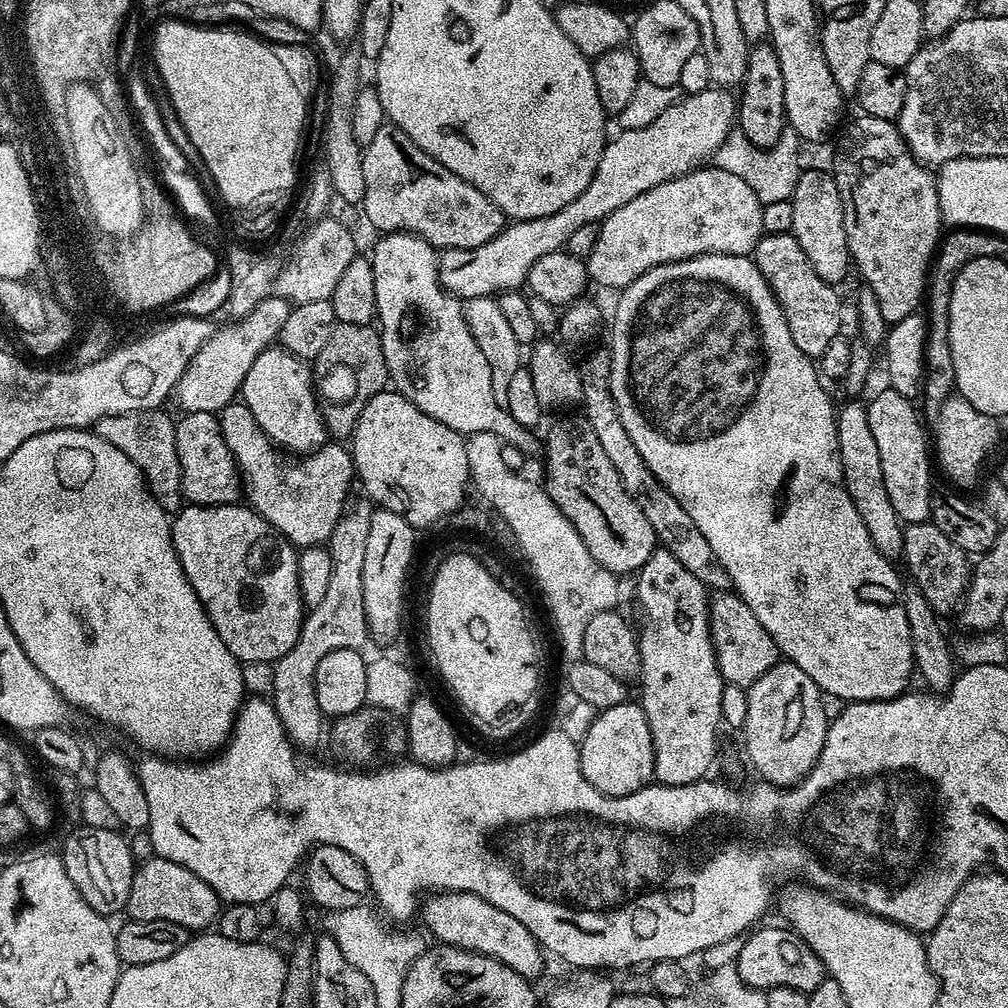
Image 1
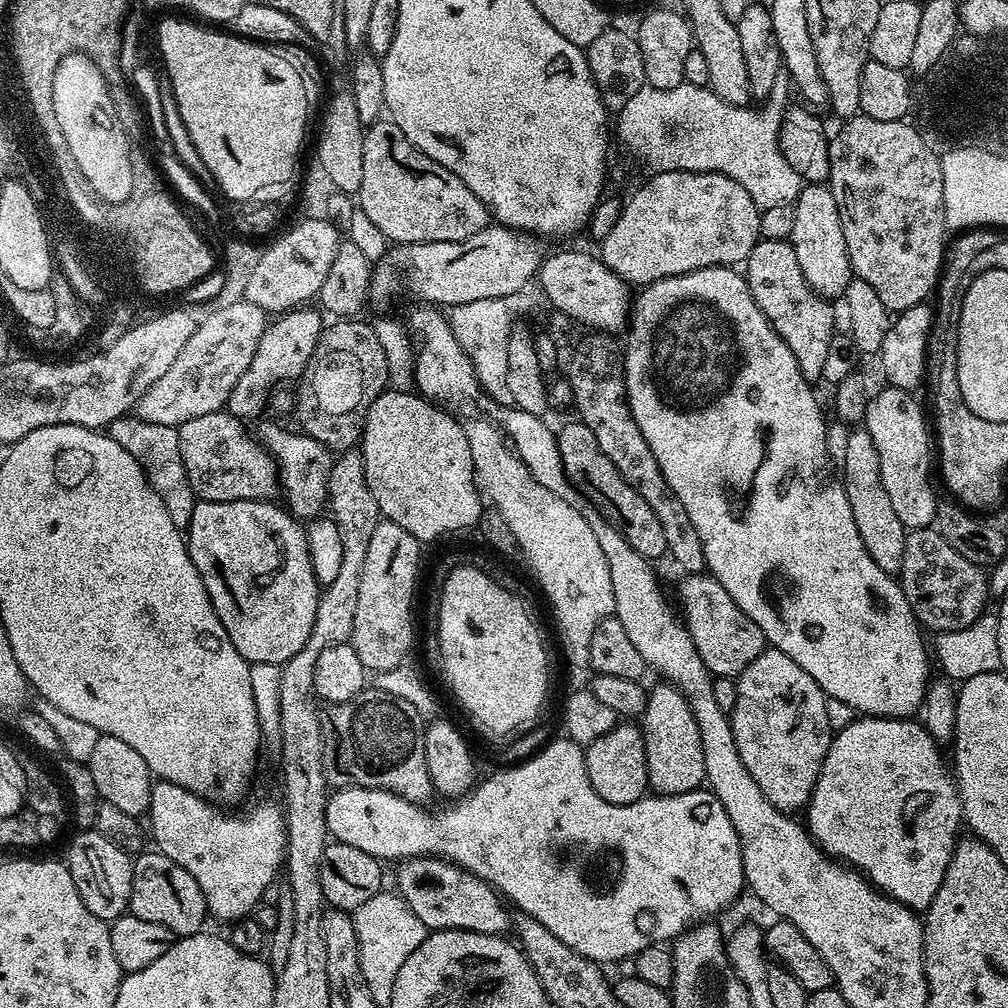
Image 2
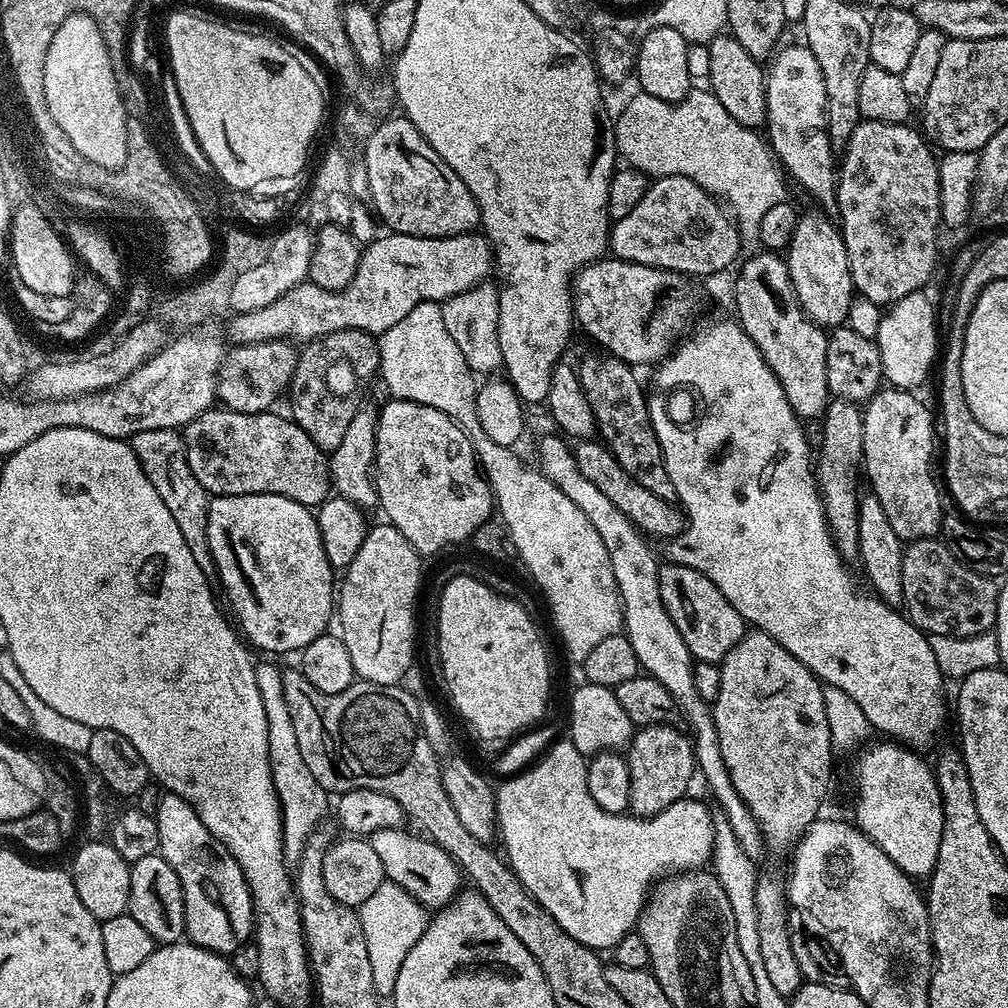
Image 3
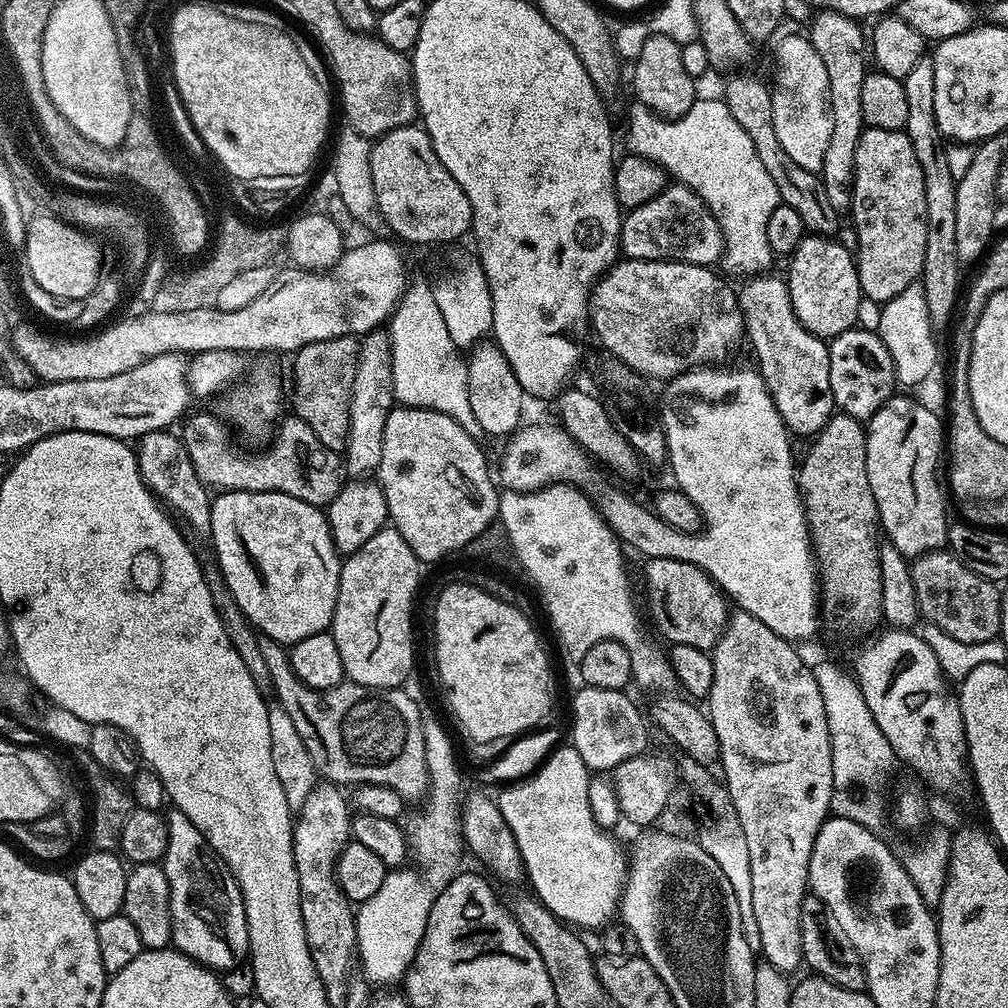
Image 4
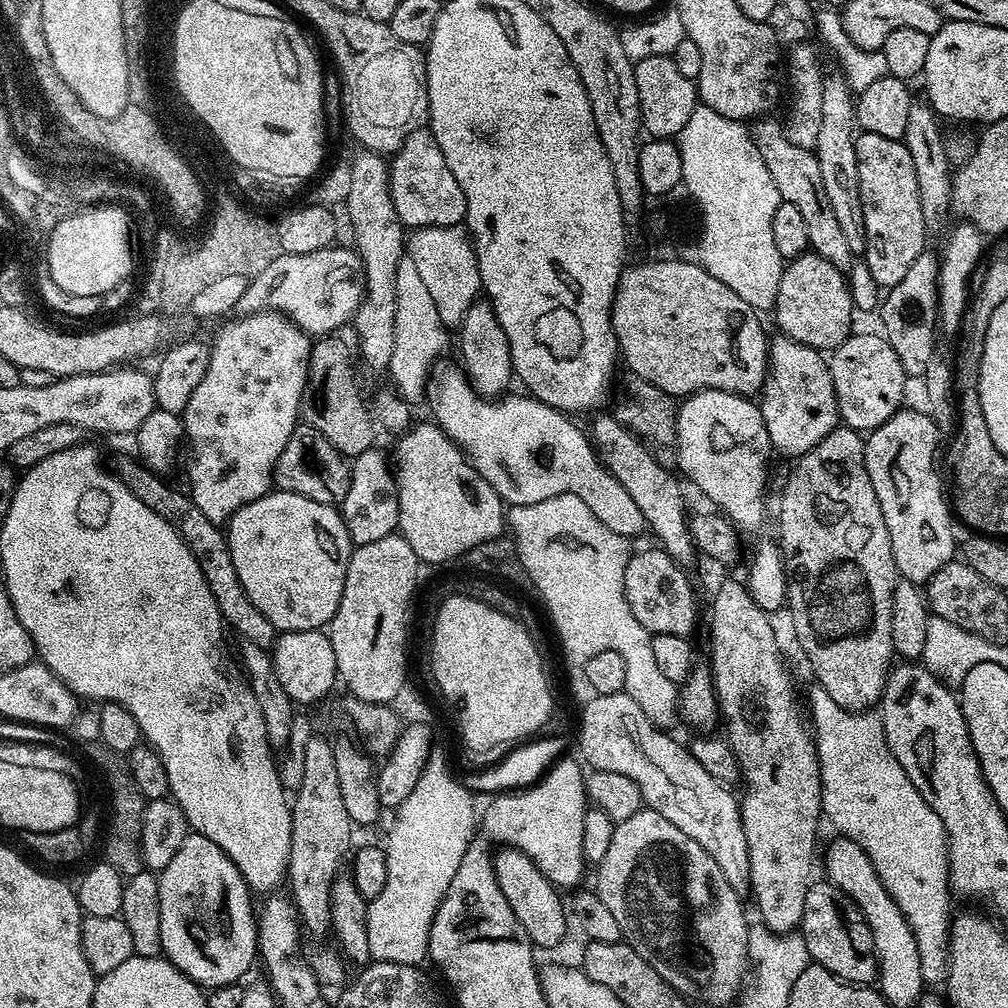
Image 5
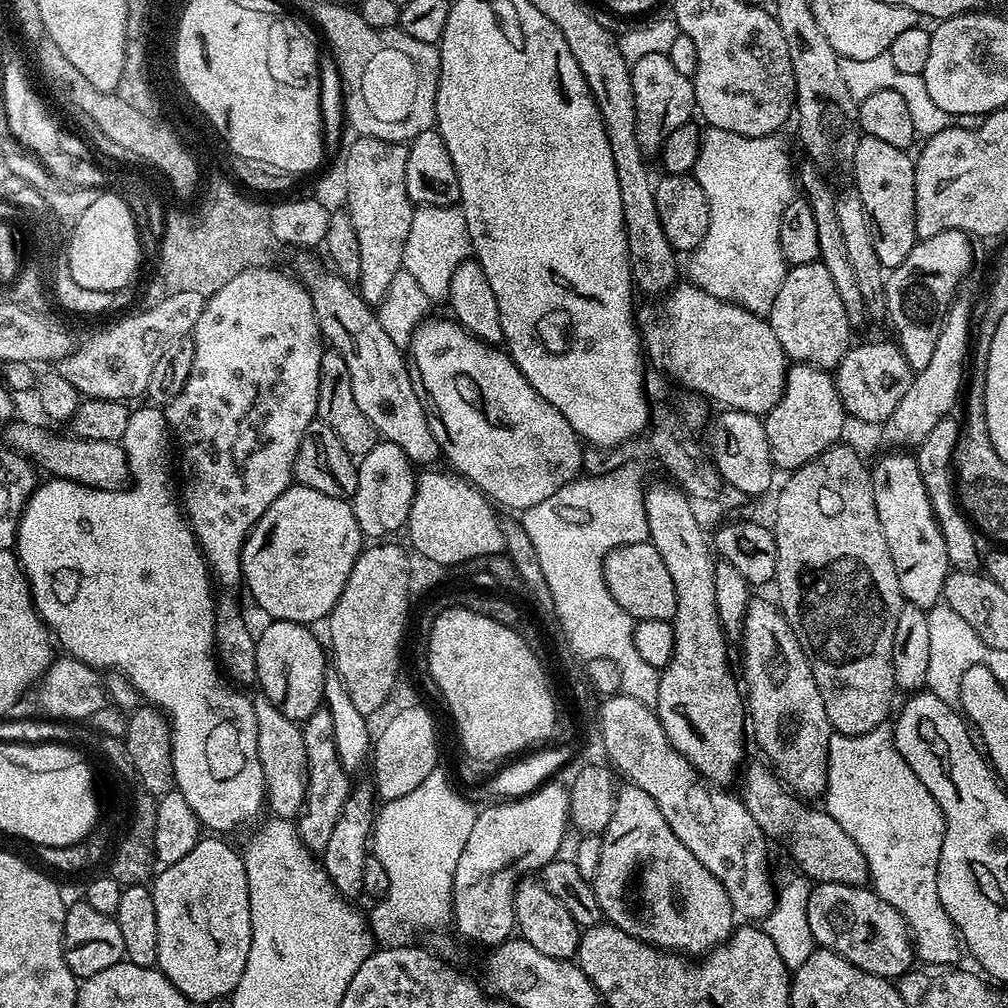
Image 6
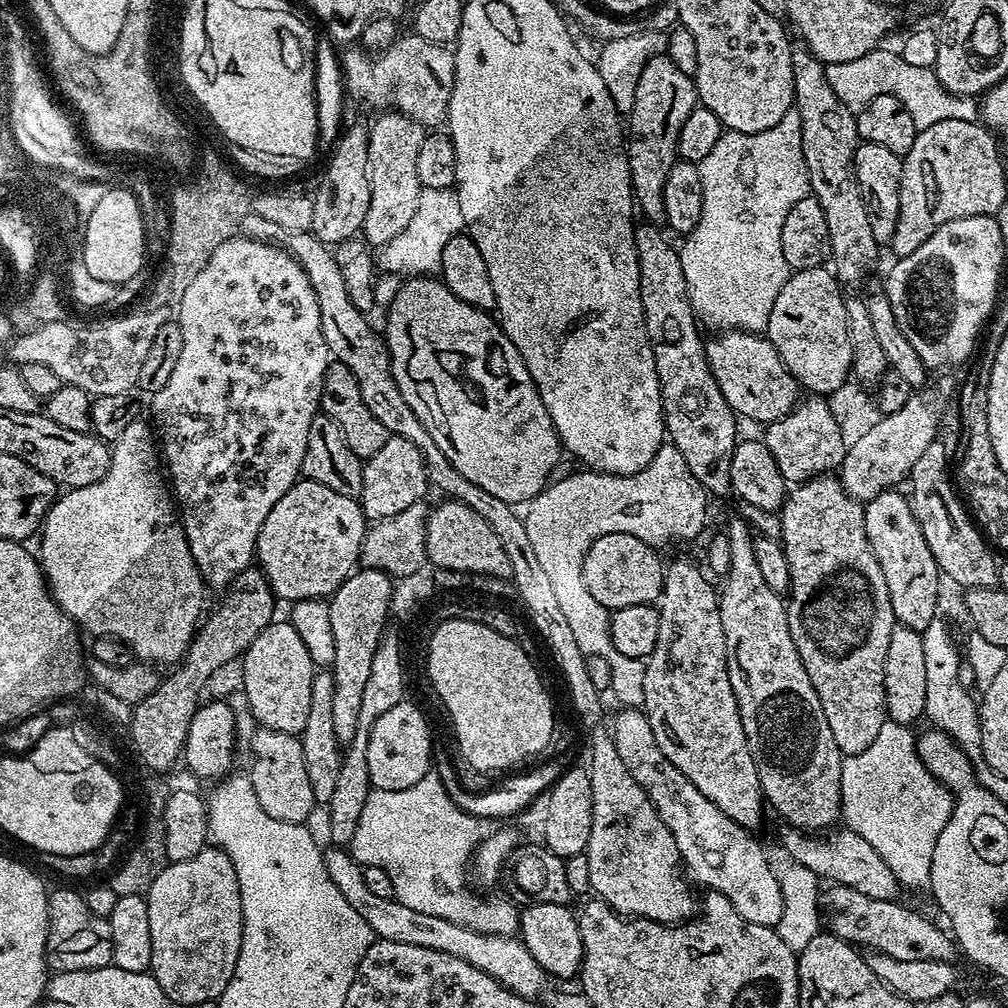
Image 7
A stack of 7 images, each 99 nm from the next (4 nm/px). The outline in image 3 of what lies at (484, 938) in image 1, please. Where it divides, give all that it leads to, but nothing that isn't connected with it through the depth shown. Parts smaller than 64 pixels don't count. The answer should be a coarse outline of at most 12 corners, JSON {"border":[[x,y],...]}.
{"border":[[371,833],[385,877],[423,908],[461,891],[460,865],[432,839]]}

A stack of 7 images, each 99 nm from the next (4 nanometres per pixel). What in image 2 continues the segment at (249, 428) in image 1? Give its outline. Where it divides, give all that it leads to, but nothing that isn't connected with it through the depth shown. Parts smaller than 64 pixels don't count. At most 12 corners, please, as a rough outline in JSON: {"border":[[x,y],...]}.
{"border":[[303,431],[258,432],[278,462],[286,507],[325,511],[333,453]]}

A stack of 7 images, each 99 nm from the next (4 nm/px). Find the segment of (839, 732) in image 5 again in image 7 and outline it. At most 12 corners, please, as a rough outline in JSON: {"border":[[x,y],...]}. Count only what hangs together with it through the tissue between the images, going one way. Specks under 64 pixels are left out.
{"border":[[909,725],[843,759],[841,815],[925,887],[955,797]]}

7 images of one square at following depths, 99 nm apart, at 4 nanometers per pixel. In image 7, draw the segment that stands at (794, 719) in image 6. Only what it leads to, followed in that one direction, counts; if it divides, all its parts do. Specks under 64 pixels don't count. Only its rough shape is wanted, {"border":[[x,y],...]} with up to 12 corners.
{"border":[[726,527],[730,686],[765,801],[809,834],[842,816],[842,754],[762,578]]}

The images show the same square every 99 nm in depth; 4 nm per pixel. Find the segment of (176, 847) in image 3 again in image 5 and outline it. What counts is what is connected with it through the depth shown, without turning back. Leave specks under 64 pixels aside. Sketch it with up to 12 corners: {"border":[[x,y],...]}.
{"border":[[192,832],[158,872],[164,959],[205,990],[258,960],[253,893]]}

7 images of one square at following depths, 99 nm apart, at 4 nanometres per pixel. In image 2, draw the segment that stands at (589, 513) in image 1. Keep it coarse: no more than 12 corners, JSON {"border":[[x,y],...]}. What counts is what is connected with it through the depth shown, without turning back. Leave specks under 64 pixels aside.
{"border":[[590,426],[556,432],[568,479],[650,561],[668,551],[646,498]]}

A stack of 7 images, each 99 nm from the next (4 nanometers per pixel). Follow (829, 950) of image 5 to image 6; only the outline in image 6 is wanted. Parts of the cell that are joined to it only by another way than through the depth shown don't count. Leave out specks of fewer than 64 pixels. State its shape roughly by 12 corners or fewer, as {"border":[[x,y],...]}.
{"border":[[816,884],[819,947],[895,981],[913,967],[907,922],[871,887]]}

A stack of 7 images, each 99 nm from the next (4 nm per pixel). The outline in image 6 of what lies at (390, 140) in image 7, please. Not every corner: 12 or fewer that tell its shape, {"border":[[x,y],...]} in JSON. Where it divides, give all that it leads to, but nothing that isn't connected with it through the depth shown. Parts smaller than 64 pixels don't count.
{"border":[[404,144],[346,154],[358,291],[379,306],[402,271],[414,205]]}

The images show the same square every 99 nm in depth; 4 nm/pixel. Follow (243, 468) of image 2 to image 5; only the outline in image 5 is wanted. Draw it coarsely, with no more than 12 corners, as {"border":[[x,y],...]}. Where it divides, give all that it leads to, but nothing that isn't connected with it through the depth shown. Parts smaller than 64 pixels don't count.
{"border":[[296,425],[274,484],[333,506],[349,461],[318,430]]}

